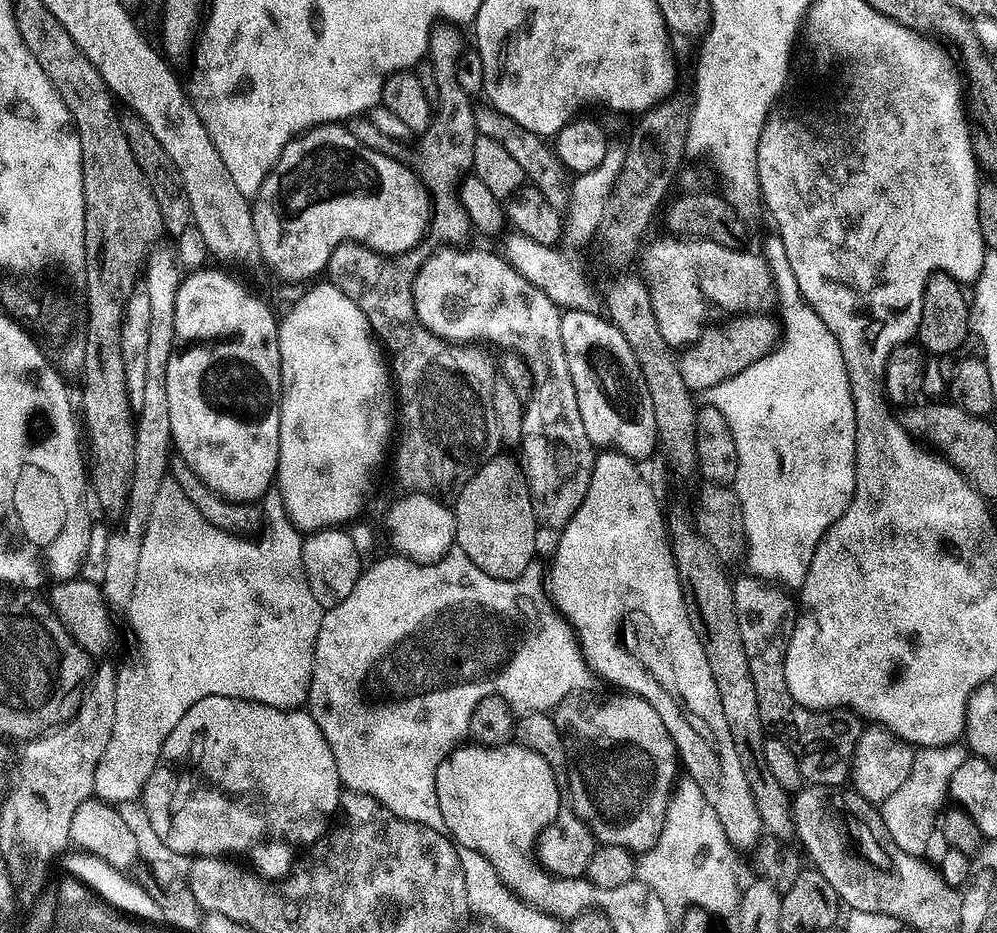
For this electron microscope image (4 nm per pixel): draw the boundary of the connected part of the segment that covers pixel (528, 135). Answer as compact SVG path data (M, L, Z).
M483 107L476 108L477 133L497 140L518 162L518 166L522 166L527 183L546 194L546 202L550 202L550 206L561 210L567 209L572 203L574 176L564 165L562 158L558 158L555 147L545 137L526 130L526 126L518 126L518 122L514 122L512 118L506 118L497 108Z

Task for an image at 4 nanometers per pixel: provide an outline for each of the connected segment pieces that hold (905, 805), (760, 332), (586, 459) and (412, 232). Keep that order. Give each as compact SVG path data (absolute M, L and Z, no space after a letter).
M963 743L947 744L937 748L921 748L916 752L914 766L910 768L910 778L894 792L890 798L879 805L881 816L908 816L908 841L907 847L912 850L924 848L932 836L932 820L930 810L943 804L944 799L950 796L950 778L954 778L954 770L962 766L970 758L970 753Z
M740 314L729 319L732 321L725 326L724 332L720 328L707 327L703 335L700 336L697 346L689 347L679 357L682 378L686 378L686 386L689 390L693 394L706 394L711 388L718 386L718 382L726 382L726 378L734 378L734 374L742 374L742 370L746 370L746 366L758 362L758 358L762 358L767 352L771 352L781 339L782 328L775 319L772 321L769 318L770 316L766 314Z
M468 246L441 247L425 264L420 265L415 287L421 297L428 296L428 308L419 309L420 320L442 340L465 346L478 342L474 340L489 340L500 350L517 352L528 363L532 375L532 394L527 397L524 409L522 469L528 480L536 519L541 525L549 524L553 530L565 528L578 506L582 506L582 498L586 498L597 453L586 434L586 426L582 426L582 414L578 414L578 398L574 394L574 382L570 378L570 366L566 366L566 350L562 346L561 309L542 290L536 289L516 272L503 255L496 253L495 256L492 252L464 247Z
M343 123L317 124L314 128L301 131L288 141L287 146L280 151L280 157L276 160L275 166L269 172L267 178L262 182L260 191L254 197L252 204L252 217L254 218L254 234L258 234L259 255L264 256L264 260L281 276L284 280L308 280L311 276L316 276L325 271L328 267L328 259L333 250L340 244L345 244L348 240L354 240L357 244L365 244L367 248L373 248L383 256L398 256L401 252L409 252L410 249L419 244L424 239L430 228L430 221L434 211L433 201L430 199L428 189L422 183L419 175L415 171L402 165L399 159L390 158L362 146L358 138L348 131Z

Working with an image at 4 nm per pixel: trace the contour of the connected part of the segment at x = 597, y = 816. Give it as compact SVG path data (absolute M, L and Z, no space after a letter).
M588 691L567 696L554 710L556 725L564 736L568 751L570 767L566 788L572 791L571 807L588 823L600 844L622 846L634 854L643 854L658 842L658 834L662 834L666 822L668 804L678 784L676 747L670 738L670 730L666 730L662 718L658 718L658 710L654 710L650 702L631 694L595 696Z

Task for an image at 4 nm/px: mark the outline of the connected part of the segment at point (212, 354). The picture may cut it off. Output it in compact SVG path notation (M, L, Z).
M200 266L181 279L178 286L178 298L174 302L174 334L176 335L176 347L172 349L170 354L170 362L166 366L166 395L168 395L170 401L170 430L172 431L172 443L175 451L180 452L180 456L185 460L184 464L190 469L191 472L196 474L198 478L202 480L210 488L210 490L216 492L218 495L224 497L230 501L247 501L256 502L261 498L259 496L267 497L270 489L273 487L276 479L276 467L278 466L278 458L280 457L280 397L282 395L282 377L280 374L280 326L278 323L278 316L272 313L272 308L263 300L260 296L255 296L242 281L236 276L231 276L228 272L223 272L220 268L208 268L209 266Z

